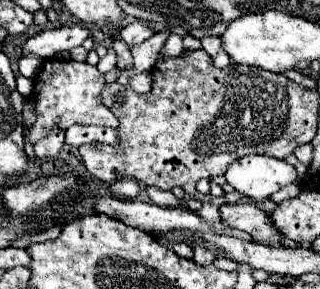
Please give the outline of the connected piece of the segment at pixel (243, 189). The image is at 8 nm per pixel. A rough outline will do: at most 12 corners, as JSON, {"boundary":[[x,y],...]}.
{"boundary":[[270,156],[234,160],[226,182],[262,202],[298,180],[296,168]]}

